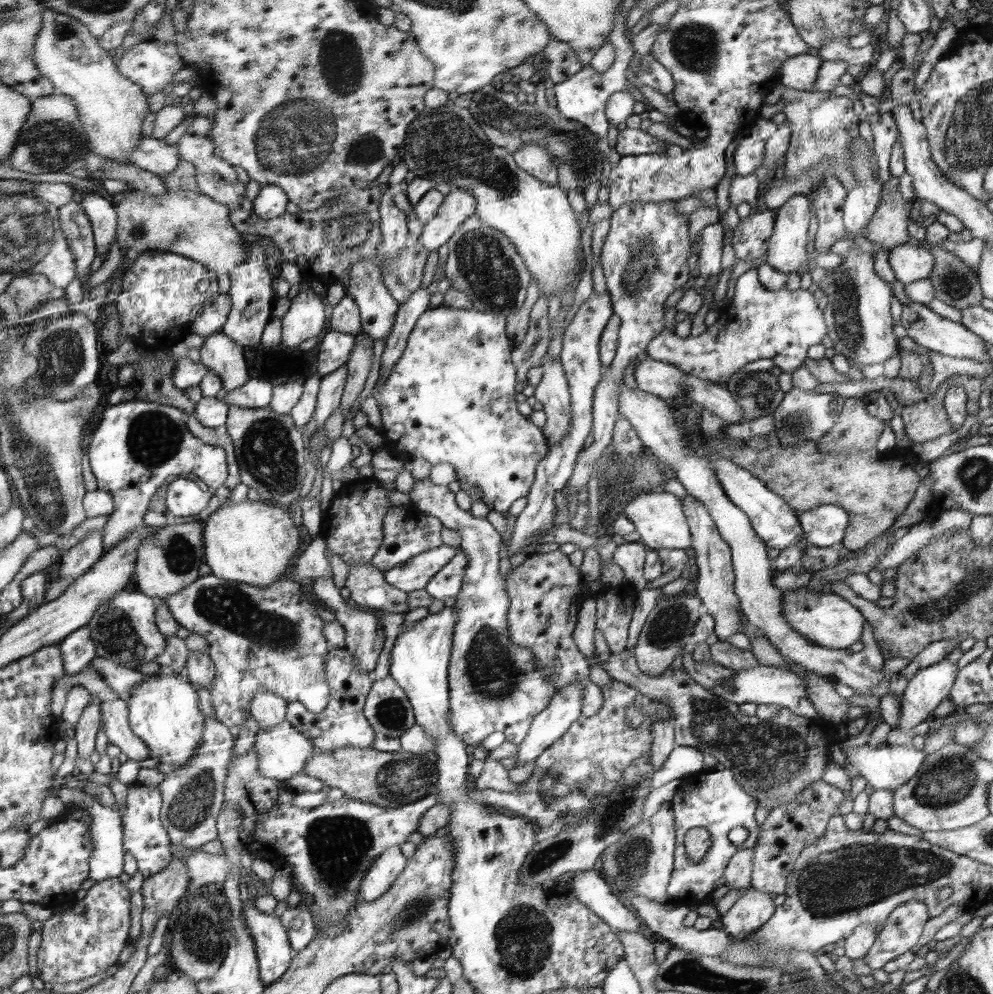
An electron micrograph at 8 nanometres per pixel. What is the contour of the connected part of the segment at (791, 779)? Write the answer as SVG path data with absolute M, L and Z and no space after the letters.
M632 651L610 654L609 660L605 663L597 654L594 657L608 671L612 679L632 686L637 692L642 692L644 698L662 702L664 706L668 706L672 710L676 745L693 747L706 755L714 756L718 759L718 767L733 771L735 779L738 780L743 790L754 796L760 805L770 811L786 802L794 801L812 782L822 780L826 766L831 763L831 755L836 755L836 749L843 740L845 728L832 721L825 722L820 716L803 717L784 707L780 707L778 713L768 719L761 719L756 715L745 715L739 709L739 704L718 698L703 684L696 682L686 670L668 669L661 675L644 674Z

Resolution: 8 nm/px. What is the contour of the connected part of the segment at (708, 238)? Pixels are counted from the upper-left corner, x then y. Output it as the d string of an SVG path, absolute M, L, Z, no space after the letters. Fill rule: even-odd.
M720 222L702 229L702 239L698 243L700 282L707 282L708 279L720 274L723 248L724 232Z

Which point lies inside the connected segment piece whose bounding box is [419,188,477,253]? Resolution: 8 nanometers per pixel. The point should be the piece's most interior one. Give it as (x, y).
(459, 205)

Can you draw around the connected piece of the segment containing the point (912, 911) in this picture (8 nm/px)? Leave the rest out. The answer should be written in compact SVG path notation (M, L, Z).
M908 902L896 908L878 929L876 940L862 962L871 970L882 968L886 962L910 952L922 934L924 924L931 918L922 902Z

